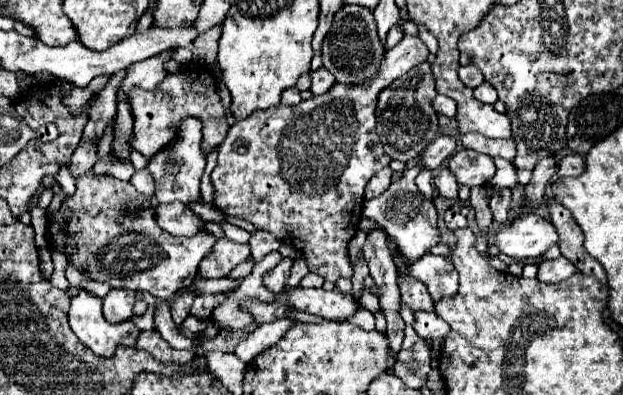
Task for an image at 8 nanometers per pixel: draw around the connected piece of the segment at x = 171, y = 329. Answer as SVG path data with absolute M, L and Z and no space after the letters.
M162 306L162 308L156 310L156 314L154 314L154 326L156 326L156 330L162 334L162 338L164 338L174 350L190 350L190 352L198 354L198 348L200 348L200 346L194 342L194 338L186 338L186 336L182 336L182 334L178 332L176 324L174 324L172 318L170 318L170 308Z

